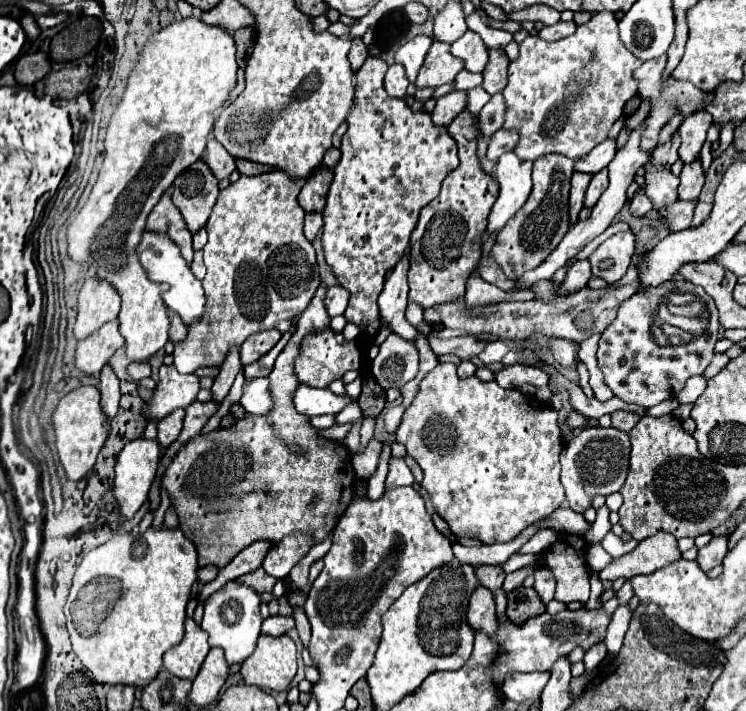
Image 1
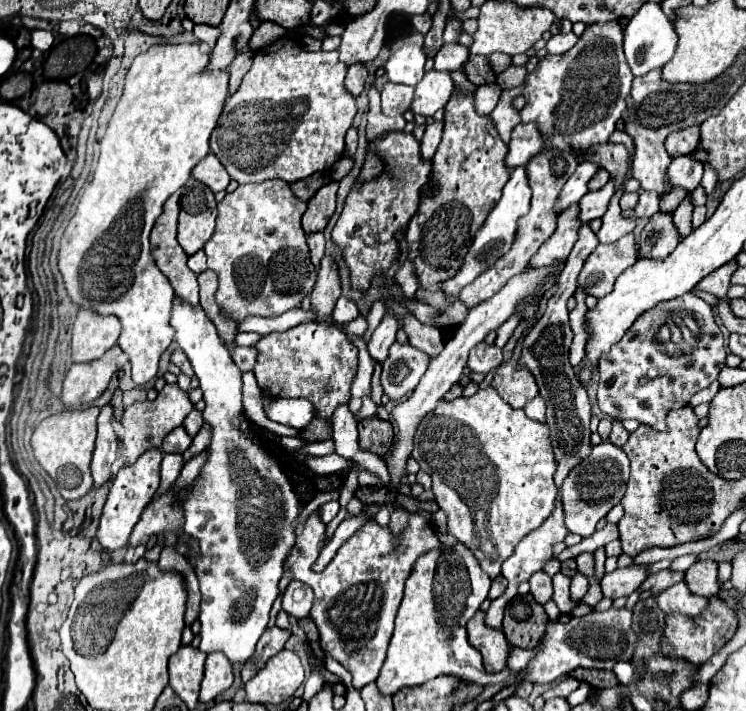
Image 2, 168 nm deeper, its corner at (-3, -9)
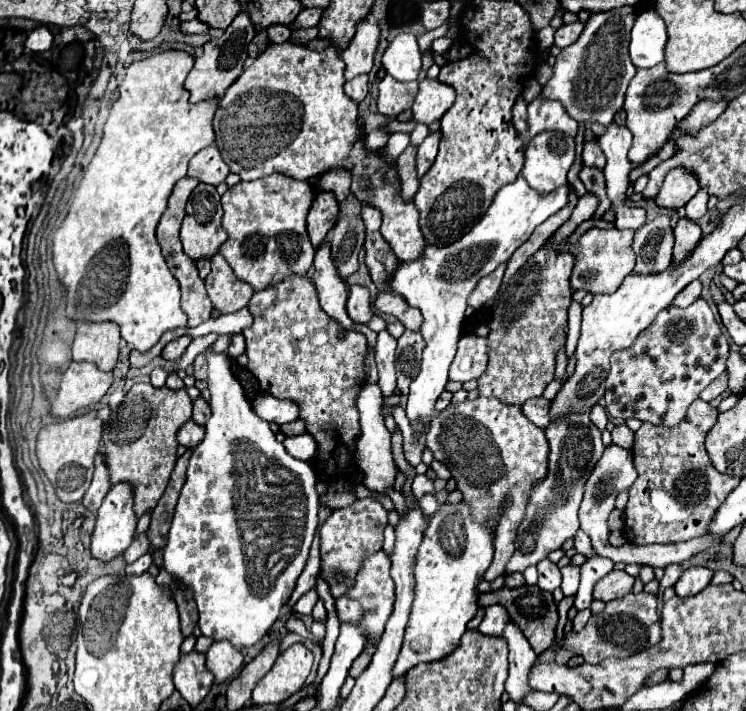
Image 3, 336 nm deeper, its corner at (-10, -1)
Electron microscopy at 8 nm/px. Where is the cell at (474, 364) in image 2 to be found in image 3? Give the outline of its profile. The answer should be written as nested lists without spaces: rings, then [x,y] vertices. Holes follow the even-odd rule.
[[[463,335],[459,339],[459,349],[449,369],[449,379],[461,383],[469,379],[477,379],[487,369],[487,361],[489,361],[487,337]]]

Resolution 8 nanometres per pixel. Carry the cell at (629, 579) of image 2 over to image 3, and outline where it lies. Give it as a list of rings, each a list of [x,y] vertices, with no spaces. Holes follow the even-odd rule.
[[[611,571],[605,577],[601,577],[593,589],[593,599],[601,601],[611,601],[627,595],[635,583],[635,577],[629,575],[627,571]]]

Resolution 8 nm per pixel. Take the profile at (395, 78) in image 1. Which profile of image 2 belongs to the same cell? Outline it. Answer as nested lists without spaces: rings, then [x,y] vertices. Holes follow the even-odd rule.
[[[386,83],[382,89],[382,113],[384,115],[402,115],[410,109],[414,95],[414,87],[410,85],[398,85],[398,83]]]

